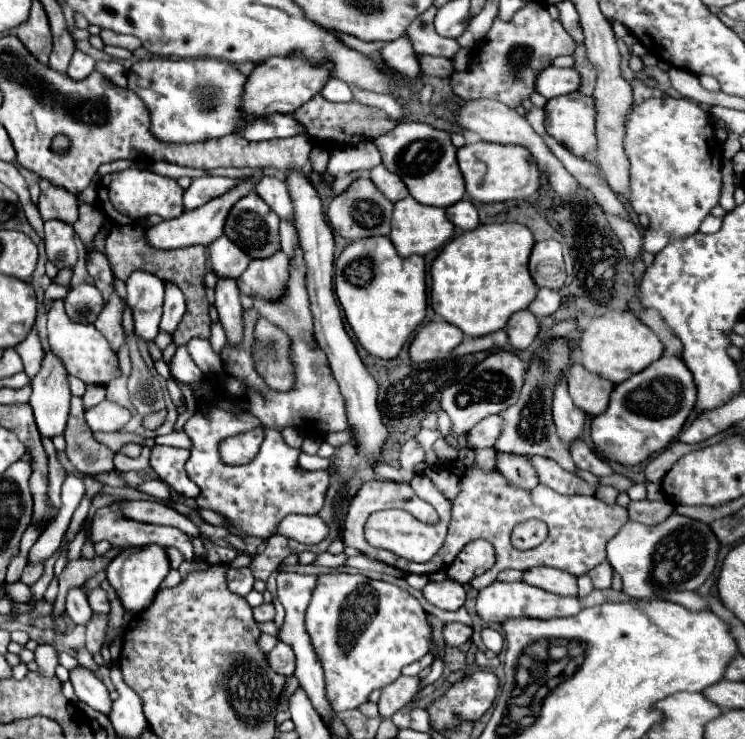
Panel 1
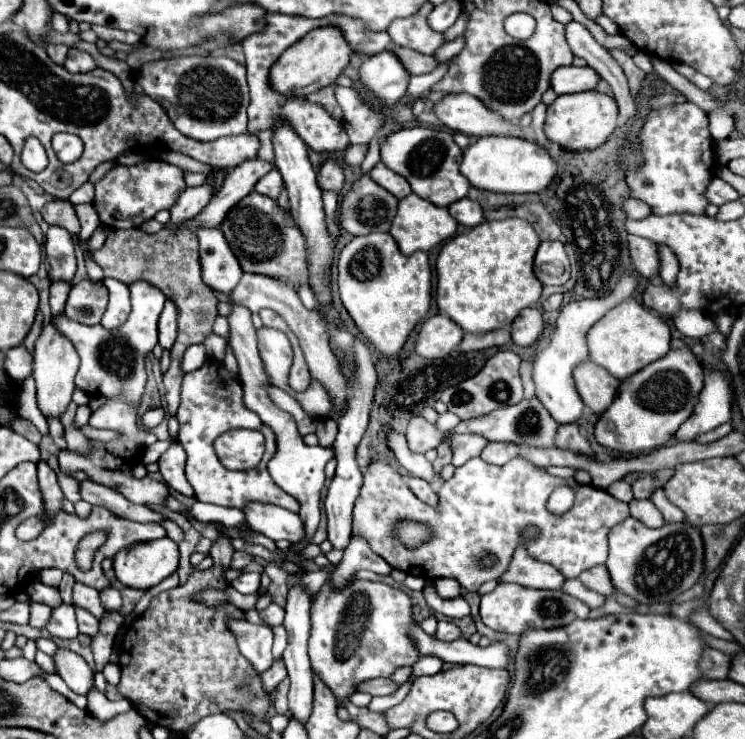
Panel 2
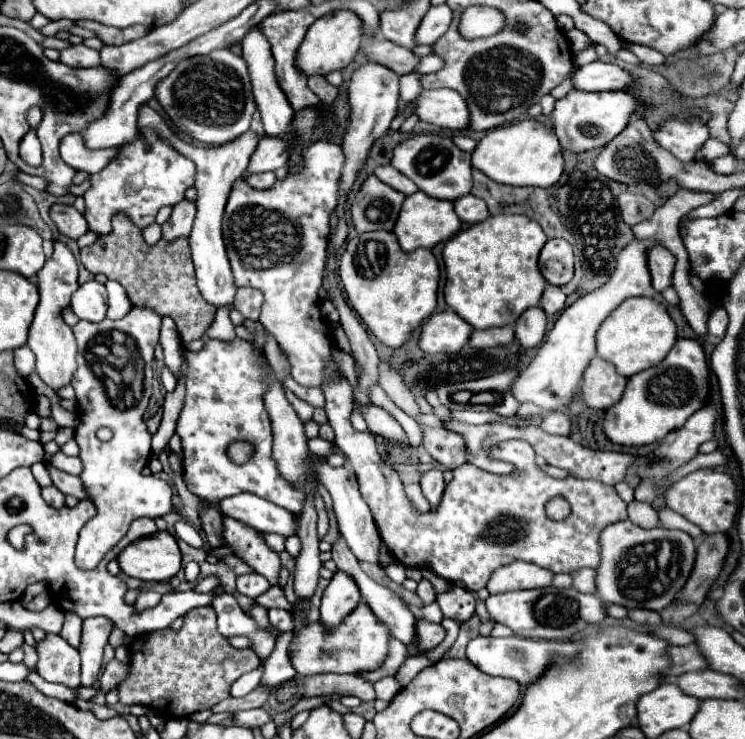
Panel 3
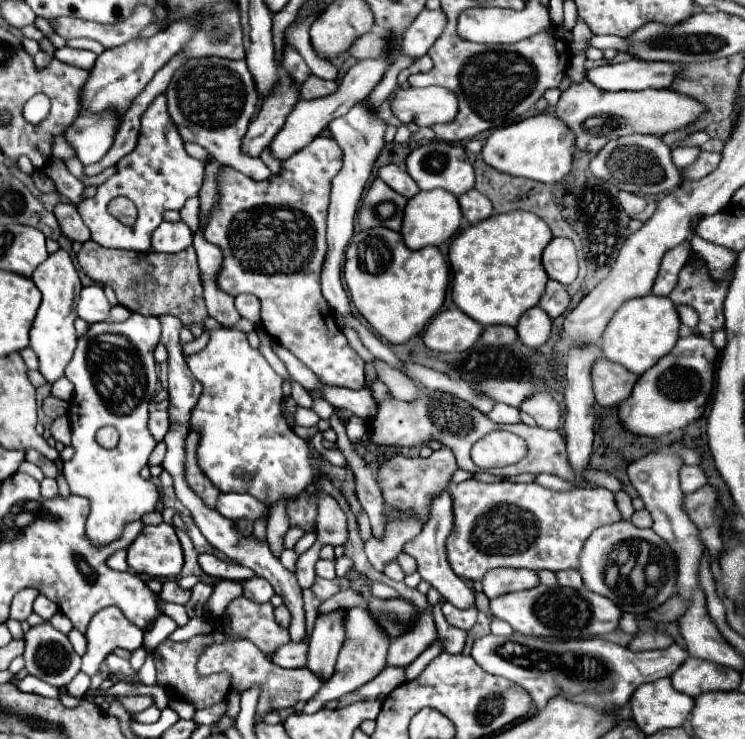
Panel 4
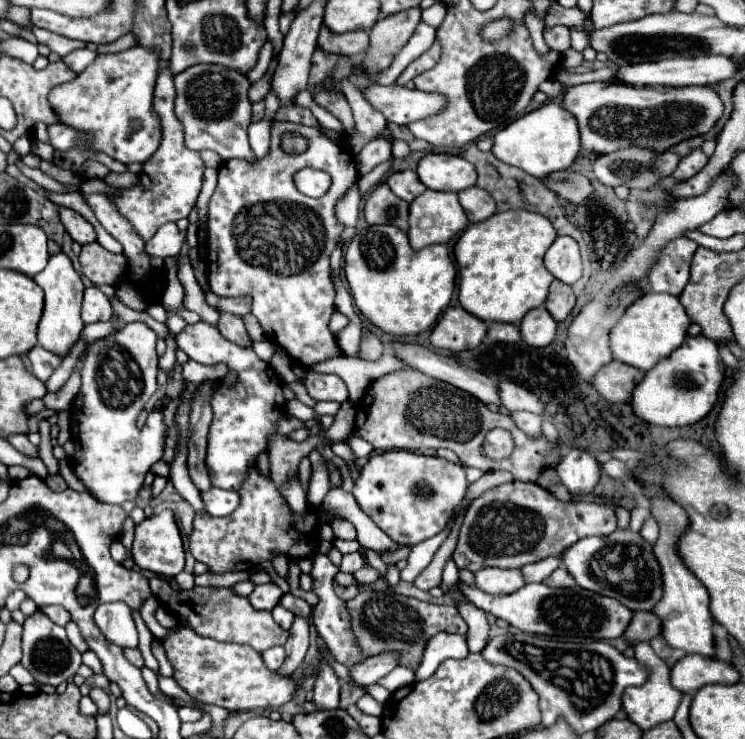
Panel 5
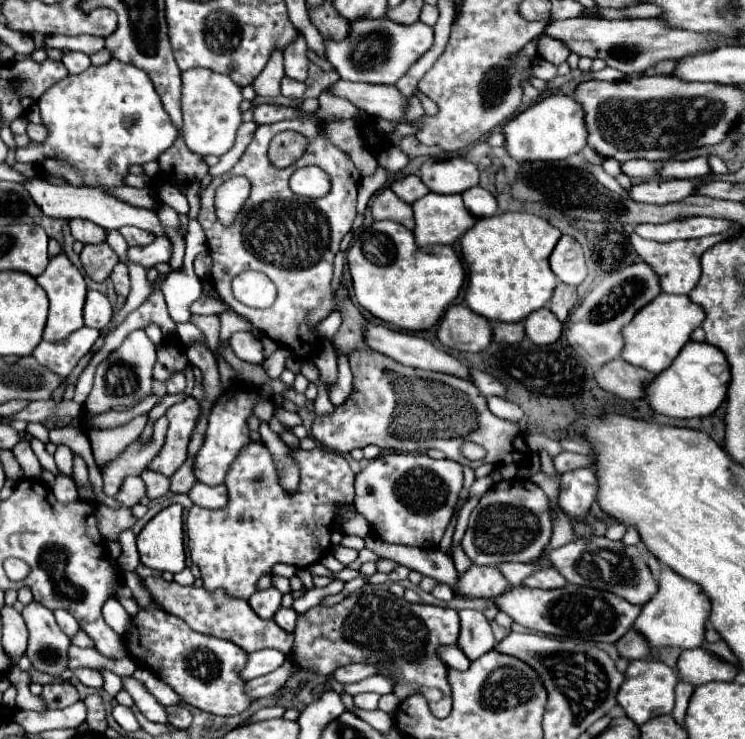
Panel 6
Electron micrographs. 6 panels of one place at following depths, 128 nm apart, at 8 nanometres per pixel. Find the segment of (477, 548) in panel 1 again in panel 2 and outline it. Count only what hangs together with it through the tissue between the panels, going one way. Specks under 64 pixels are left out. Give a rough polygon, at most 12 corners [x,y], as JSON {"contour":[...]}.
{"contour":[[438,578],[434,582],[440,596],[454,600],[462,594],[456,580]]}

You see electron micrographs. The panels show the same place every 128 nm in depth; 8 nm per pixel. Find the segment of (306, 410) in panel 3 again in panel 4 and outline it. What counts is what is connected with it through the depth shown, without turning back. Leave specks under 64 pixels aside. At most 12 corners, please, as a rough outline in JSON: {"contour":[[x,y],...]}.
{"contour":[[294,380],[292,398],[298,406],[310,408],[312,396]]}

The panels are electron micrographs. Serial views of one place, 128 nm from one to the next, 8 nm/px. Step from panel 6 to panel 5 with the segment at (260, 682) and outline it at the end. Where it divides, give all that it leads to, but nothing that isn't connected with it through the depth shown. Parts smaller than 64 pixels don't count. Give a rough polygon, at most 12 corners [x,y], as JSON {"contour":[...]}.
{"contour":[[294,618],[284,646],[286,660],[276,672],[292,676],[308,650],[308,622]]}

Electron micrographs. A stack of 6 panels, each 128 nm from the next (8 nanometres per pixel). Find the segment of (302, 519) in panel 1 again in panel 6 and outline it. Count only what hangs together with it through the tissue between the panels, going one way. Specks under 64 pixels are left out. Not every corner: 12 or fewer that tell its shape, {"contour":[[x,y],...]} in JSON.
{"contour":[[196,482],[188,496],[196,506],[224,508],[228,492],[224,484]]}

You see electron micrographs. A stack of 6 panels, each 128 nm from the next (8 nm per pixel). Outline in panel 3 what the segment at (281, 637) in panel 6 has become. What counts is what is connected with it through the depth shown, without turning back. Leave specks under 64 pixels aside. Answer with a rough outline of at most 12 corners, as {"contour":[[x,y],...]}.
{"contour":[[252,604],[248,616],[274,632],[274,638],[280,636],[272,624],[268,624],[268,610],[260,604]]}

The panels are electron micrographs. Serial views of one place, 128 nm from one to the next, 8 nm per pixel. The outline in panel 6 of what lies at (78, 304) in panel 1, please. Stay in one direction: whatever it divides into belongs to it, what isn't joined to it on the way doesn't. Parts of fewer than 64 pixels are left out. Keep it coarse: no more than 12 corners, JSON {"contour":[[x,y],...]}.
{"contour":[[88,292],[84,324],[102,330],[112,304],[102,292]]}

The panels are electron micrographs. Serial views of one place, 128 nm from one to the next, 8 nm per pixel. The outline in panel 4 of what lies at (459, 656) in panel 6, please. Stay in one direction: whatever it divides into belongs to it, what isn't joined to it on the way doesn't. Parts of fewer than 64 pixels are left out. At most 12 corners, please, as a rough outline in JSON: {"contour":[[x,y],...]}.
{"contour":[[444,598],[430,608],[436,640],[444,642],[444,652],[460,654],[468,634],[446,622],[442,614]]}

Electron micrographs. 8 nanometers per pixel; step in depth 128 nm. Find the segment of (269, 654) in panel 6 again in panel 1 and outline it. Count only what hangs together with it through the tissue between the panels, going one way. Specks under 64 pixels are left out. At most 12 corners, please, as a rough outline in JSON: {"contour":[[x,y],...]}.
{"contour":[[318,576],[306,632],[334,712],[428,654],[394,584]]}

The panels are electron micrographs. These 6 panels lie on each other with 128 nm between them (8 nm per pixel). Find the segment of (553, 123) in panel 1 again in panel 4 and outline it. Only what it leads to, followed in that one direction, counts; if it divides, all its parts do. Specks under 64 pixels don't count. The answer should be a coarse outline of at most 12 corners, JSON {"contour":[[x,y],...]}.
{"contour":[[572,84],[556,116],[576,148],[628,134],[664,136],[706,106],[676,90],[608,92]]}

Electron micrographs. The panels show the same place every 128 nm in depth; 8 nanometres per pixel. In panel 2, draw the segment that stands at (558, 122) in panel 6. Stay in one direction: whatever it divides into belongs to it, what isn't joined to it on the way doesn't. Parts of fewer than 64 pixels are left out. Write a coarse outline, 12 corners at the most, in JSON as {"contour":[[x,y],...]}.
{"contour":[[484,136],[460,172],[492,192],[542,192],[558,166],[538,142]]}

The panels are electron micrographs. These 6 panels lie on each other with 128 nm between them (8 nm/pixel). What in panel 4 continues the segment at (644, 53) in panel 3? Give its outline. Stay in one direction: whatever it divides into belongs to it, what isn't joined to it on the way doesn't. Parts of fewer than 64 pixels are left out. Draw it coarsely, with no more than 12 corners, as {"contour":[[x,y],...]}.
{"contour":[[592,36],[588,46],[594,48],[626,48],[622,38]]}

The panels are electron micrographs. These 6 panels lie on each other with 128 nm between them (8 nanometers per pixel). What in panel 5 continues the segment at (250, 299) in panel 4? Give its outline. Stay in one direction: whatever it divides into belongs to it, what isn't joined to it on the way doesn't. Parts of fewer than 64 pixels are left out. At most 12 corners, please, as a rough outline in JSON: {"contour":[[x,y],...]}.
{"contour":[[204,290],[204,298],[218,312],[244,316],[250,298],[224,298]]}

